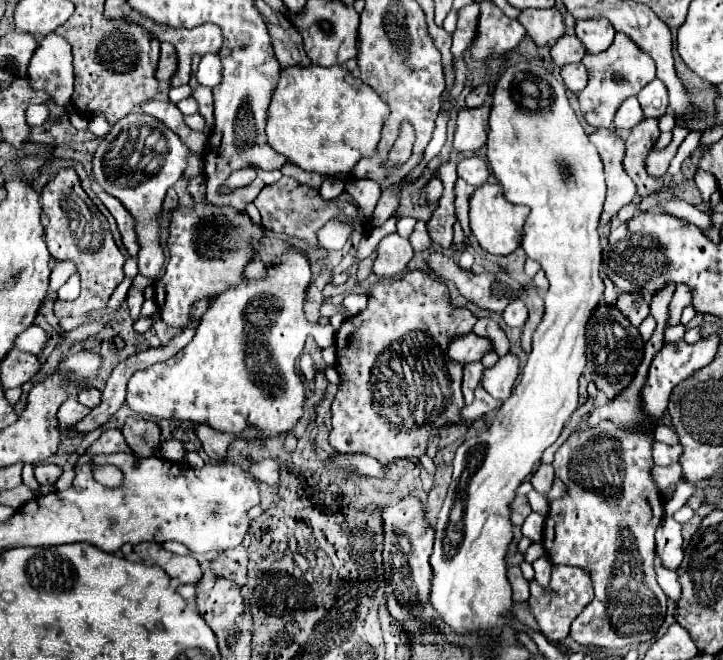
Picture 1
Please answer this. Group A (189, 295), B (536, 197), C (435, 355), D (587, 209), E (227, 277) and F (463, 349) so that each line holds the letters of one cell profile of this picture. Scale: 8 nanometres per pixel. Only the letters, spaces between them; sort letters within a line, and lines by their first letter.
A E
B D
C
F

